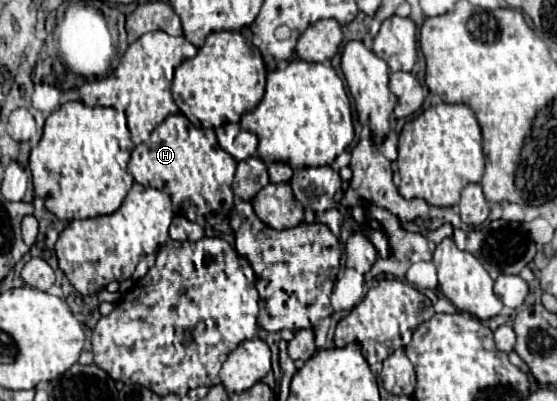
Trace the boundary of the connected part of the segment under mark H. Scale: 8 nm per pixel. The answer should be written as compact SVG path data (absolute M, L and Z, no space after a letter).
M169 115L151 137L137 145L131 153L129 173L145 187L167 193L173 201L175 215L181 215L193 223L217 225L223 223L233 207L233 175L237 161L219 147L214 129L195 127L185 115Z

